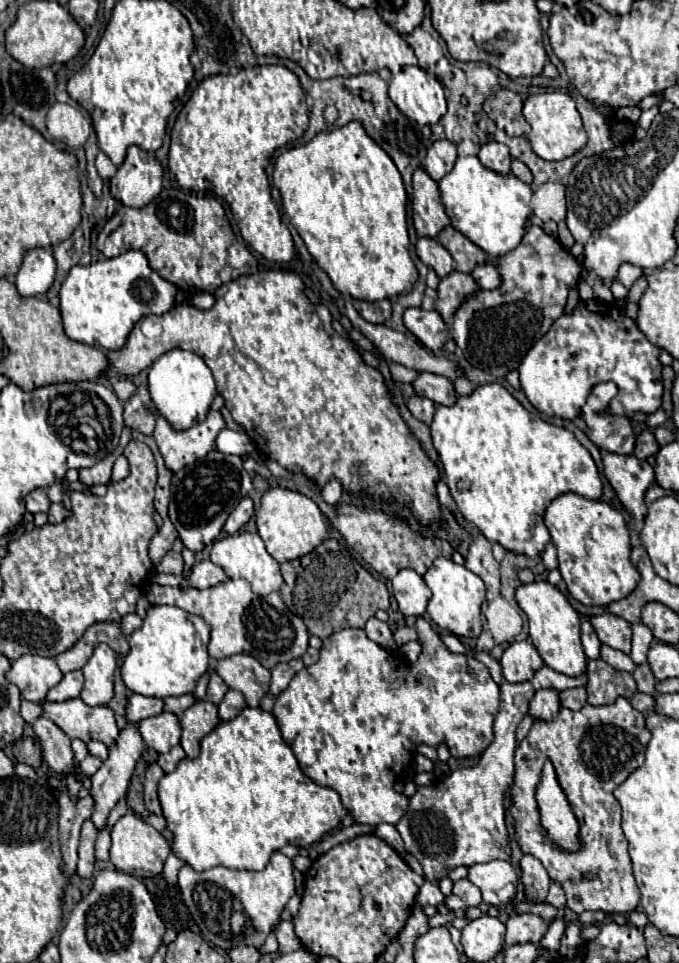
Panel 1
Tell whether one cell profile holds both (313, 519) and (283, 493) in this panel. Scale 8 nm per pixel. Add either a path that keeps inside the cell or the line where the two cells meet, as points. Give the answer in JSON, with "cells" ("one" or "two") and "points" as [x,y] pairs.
{"cells":"one","points":[[297,506]]}

